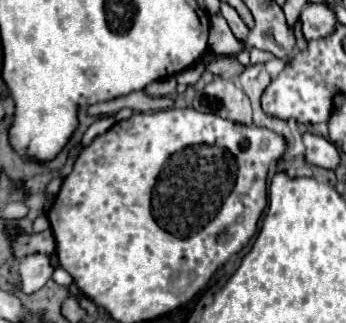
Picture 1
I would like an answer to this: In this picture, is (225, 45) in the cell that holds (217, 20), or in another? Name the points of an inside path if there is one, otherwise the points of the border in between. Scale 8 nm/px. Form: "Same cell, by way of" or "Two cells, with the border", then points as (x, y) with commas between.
Same cell, by way of (216, 34)

